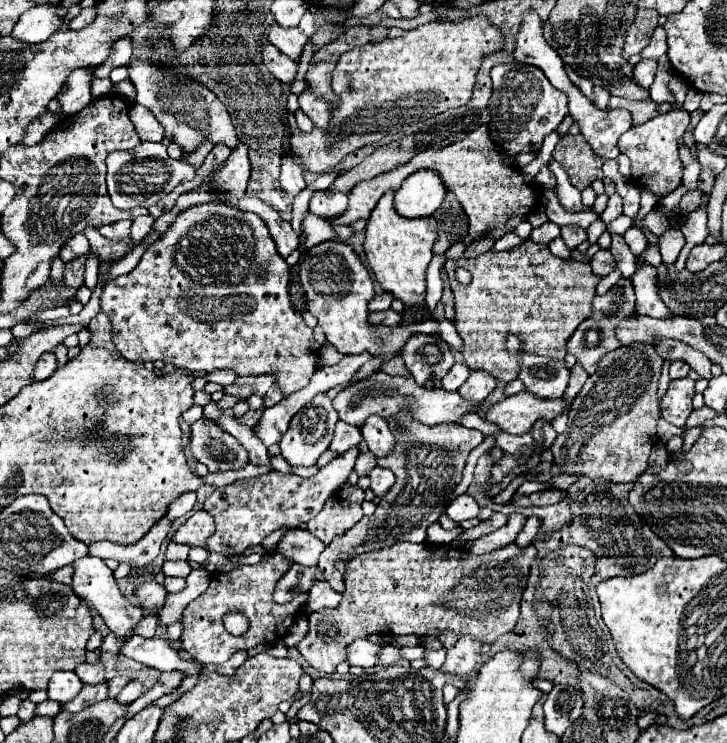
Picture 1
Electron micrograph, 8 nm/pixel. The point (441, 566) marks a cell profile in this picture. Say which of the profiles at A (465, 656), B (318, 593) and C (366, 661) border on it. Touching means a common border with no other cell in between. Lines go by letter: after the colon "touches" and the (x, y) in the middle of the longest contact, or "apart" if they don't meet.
A: touches (466, 635)
B: touches (328, 609)
C: touches (352, 643)

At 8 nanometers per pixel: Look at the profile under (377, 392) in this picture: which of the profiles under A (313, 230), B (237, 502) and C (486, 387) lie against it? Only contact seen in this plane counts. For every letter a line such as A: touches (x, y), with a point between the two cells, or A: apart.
A: apart
B: apart
C: touches (467, 399)

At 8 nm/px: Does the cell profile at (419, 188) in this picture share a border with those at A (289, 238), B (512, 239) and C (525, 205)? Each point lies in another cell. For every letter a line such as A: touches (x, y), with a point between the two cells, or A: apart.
A: apart
B: apart
C: touches (422, 169)

